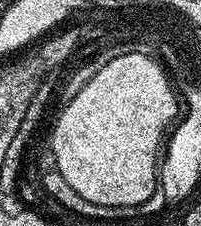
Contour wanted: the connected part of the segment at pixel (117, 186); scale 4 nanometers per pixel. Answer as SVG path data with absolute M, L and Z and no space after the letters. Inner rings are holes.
M125 53L121 57L114 58L113 61L109 62L109 65L105 65L104 69L94 74L93 79L71 101L63 103L61 109L63 112L56 117L55 128L51 131L51 155L55 158L53 167L54 170L61 173L61 177L65 177L65 181L69 181L69 186L76 193L81 193L81 197L85 197L85 201L93 201L93 205L134 207L136 209L145 201L156 198L157 168L161 163L161 148L164 146L165 136L168 134L169 128L176 122L181 111L180 104L177 102L176 88L173 86L163 63L158 58L141 53Z

